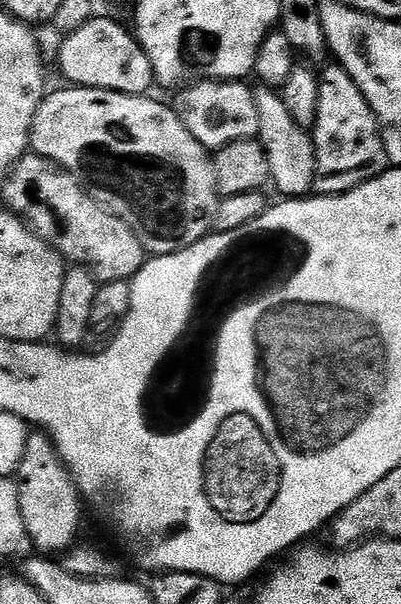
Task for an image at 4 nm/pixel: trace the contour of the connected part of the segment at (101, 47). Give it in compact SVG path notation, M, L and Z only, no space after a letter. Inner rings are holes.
M95 17L88 21L88 25L80 25L76 33L65 36L61 40L62 48L58 51L58 67L66 78L65 82L76 87L104 89L125 95L147 94L151 90L149 87L155 86L156 83L152 61L148 59L148 53L144 53L144 49L138 43L137 34L127 24L126 27L114 19Z

